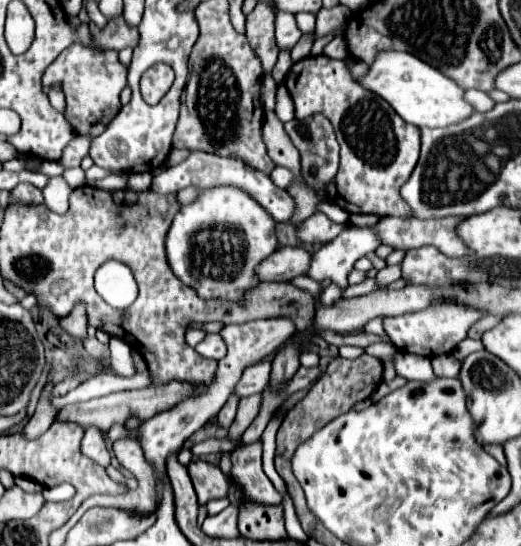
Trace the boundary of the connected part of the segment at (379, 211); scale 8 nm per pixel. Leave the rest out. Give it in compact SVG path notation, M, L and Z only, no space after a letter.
M325 55L305 57L289 69L285 87L295 105L295 119L323 113L335 129L341 145L341 165L335 179L325 187L327 201L347 213L371 213L377 217L409 217L409 207L399 195L419 157L419 129L401 117L371 91L365 91L349 73L345 61Z

